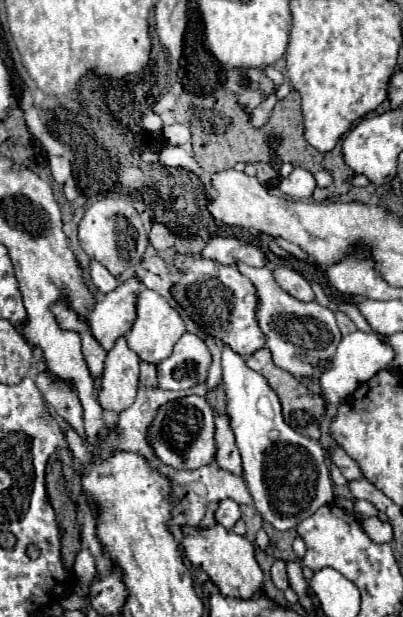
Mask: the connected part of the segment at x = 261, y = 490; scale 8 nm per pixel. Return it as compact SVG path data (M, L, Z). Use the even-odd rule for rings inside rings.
M228 346L222 350L224 388L228 396L226 412L236 436L236 444L242 456L244 480L250 490L252 502L260 516L276 530L290 530L304 518L312 516L320 506L334 502L332 480L326 466L326 456L316 440L294 432L282 418L282 408L276 392L266 380L250 370L242 356ZM268 430L280 430L280 440L270 442Z

